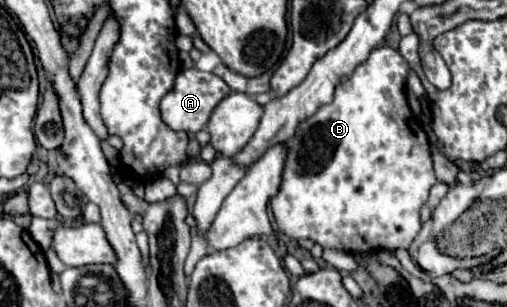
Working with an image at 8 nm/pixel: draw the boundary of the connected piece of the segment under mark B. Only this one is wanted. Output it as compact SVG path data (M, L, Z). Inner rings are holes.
M380 46L376 50L372 50L370 58L360 64L352 78L342 82L336 92L334 92L334 100L330 104L326 104L324 108L320 108L314 116L310 116L308 120L304 120L300 124L300 128L296 130L296 134L286 140L288 146L288 160L286 160L286 168L284 168L284 176L282 176L282 186L280 192L270 200L270 208L274 212L278 230L284 232L288 238L300 240L300 238L310 238L316 244L324 246L324 248L336 248L336 250L344 250L344 252L376 252L376 250L390 250L390 248L408 248L414 240L414 236L420 230L420 208L428 198L428 190L430 186L436 184L436 176L432 170L432 158L430 158L430 148L428 148L428 138L422 130L422 126L414 120L408 102L406 102L406 76L408 76L408 62L400 56L398 50L392 50L388 46Z

